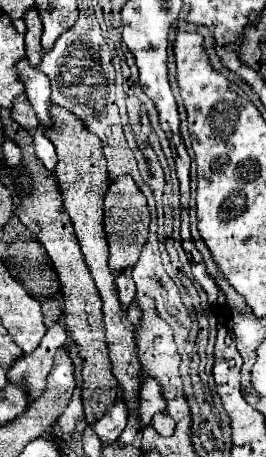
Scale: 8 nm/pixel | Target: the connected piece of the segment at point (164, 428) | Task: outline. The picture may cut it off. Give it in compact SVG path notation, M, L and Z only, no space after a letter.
M155 414L151 426L161 434L161 436L173 436L175 432L175 420L169 414Z

